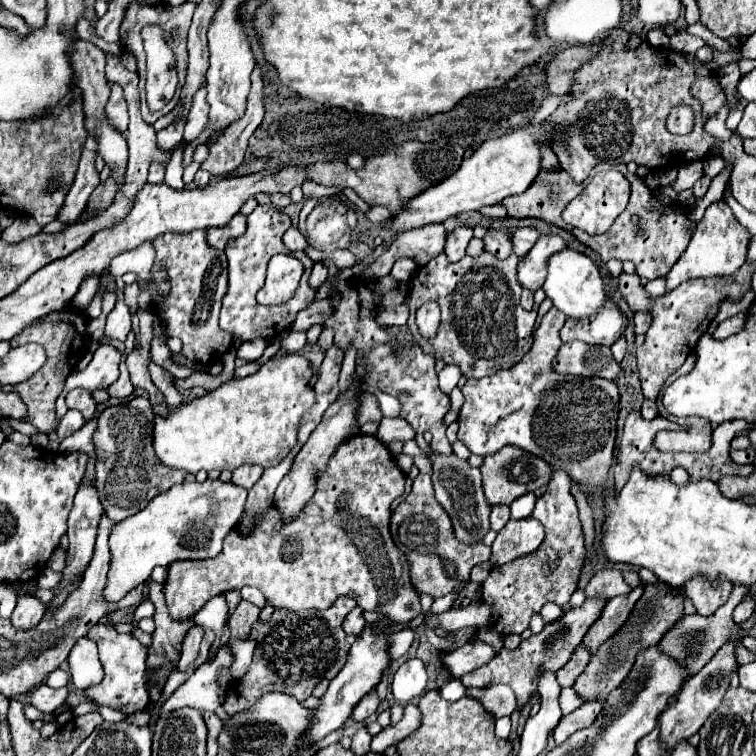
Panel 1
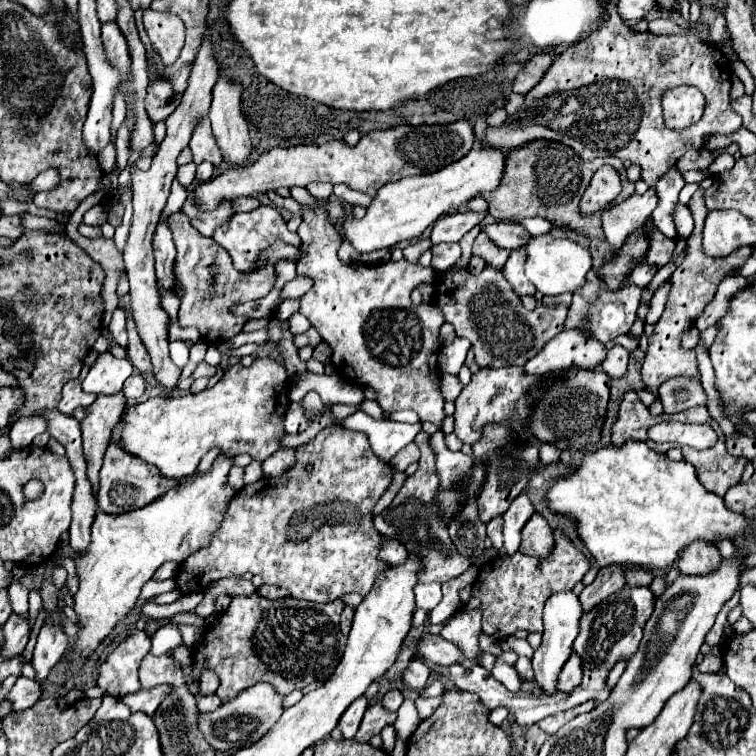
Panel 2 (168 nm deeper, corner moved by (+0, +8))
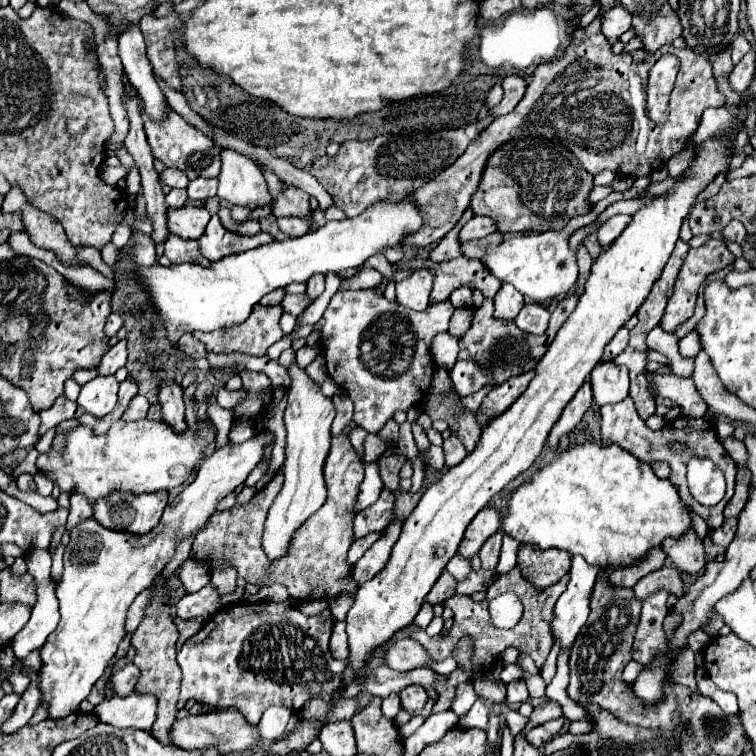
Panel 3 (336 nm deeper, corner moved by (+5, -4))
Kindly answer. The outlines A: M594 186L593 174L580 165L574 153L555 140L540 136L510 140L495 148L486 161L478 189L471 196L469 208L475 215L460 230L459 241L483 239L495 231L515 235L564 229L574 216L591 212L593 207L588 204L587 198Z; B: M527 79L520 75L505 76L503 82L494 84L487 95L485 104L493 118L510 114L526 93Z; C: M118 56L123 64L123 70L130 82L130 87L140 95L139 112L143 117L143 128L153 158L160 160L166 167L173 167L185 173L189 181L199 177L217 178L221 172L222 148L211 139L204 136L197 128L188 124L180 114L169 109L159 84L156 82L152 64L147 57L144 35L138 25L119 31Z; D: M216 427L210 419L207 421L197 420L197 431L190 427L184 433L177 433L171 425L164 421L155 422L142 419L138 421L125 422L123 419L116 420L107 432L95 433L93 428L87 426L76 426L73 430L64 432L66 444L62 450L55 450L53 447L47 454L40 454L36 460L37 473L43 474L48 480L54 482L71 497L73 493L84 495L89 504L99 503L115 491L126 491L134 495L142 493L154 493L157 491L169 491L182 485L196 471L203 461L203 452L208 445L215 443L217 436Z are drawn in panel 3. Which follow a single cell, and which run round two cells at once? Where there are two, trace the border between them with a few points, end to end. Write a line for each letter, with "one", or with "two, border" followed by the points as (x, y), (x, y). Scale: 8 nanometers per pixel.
A: two, border (475, 215), (487, 215), (494, 222), (497, 230)
B: two, border (503, 82), (504, 88), (501, 100), (489, 110)
C: two, border (140, 102), (154, 119), (161, 119), (166, 114), (168, 108)
D: one

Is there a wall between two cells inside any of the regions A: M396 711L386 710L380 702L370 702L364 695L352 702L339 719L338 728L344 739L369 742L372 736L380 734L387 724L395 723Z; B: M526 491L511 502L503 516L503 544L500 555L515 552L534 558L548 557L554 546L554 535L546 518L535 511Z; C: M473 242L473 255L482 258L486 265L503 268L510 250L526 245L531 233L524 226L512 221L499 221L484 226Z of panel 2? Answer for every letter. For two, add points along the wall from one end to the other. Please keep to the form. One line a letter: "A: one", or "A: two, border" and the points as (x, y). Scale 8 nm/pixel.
A: two, border (371, 702), (362, 715), (360, 724), (353, 736), (354, 738)
B: two, border (536, 511), (525, 521), (520, 529), (518, 550)
C: two, border (483, 230), (498, 246), (509, 251)

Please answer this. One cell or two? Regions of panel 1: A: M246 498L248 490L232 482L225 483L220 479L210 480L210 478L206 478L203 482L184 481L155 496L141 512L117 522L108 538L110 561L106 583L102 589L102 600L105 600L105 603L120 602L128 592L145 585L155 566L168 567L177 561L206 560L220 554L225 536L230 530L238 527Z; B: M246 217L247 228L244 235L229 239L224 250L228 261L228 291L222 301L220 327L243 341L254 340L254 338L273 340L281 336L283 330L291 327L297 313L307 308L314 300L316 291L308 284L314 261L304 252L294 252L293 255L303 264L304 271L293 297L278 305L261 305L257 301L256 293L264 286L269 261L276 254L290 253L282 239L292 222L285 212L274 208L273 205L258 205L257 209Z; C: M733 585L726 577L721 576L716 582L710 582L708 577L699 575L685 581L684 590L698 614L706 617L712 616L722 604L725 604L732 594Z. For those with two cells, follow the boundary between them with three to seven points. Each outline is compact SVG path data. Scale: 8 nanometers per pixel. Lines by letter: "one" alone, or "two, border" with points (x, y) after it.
A: one
B: one
C: one

